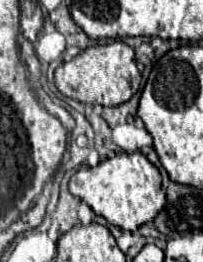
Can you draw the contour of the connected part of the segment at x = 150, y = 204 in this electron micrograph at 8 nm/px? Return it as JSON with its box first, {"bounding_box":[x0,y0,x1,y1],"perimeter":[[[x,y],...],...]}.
{"bounding_box":[70,151,166,231],"perimeter":[[[140,151],[120,153],[98,163],[96,167],[78,169],[70,177],[70,193],[88,203],[92,211],[102,215],[108,223],[128,231],[136,231],[140,225],[152,221],[166,203],[160,171]]]}

